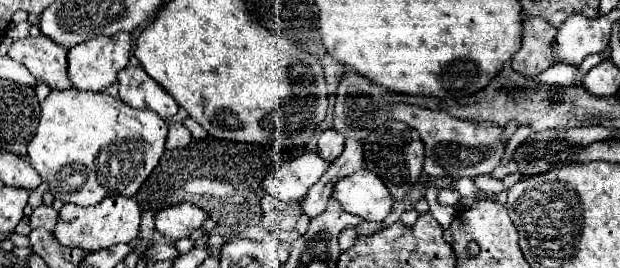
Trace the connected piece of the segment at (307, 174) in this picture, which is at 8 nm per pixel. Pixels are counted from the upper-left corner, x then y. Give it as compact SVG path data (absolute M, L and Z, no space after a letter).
M305 152L269 172L269 176L265 176L261 182L261 188L281 202L295 202L305 198L307 190L321 178L327 168L329 162L325 162L319 154Z

